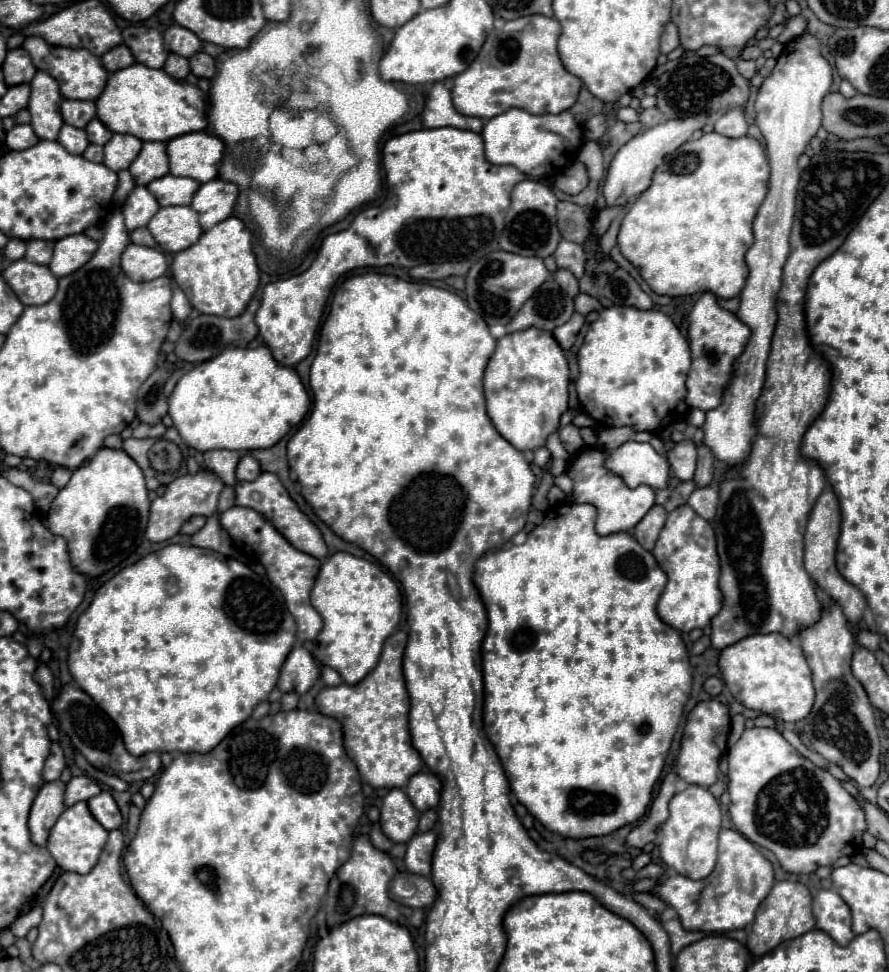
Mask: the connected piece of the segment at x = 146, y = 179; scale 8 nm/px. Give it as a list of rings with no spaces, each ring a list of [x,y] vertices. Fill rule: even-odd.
[[[144,142],[138,158],[130,164],[130,174],[136,184],[150,184],[168,174],[168,156],[164,142]]]

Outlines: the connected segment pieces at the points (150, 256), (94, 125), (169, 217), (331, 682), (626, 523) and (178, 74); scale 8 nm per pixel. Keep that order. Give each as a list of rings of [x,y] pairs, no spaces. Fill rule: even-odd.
[[[128,244],[122,254],[122,270],[134,282],[154,280],[166,274],[168,262],[158,248]]]
[[[94,118],[94,120],[86,126],[86,134],[88,134],[88,140],[90,140],[92,144],[100,144],[100,146],[104,146],[104,144],[112,138],[112,132],[110,132],[98,118]]]
[[[190,206],[160,208],[146,226],[164,252],[180,252],[198,242],[202,228]]]
[[[324,666],[324,668],[322,668],[322,674],[320,674],[320,678],[322,678],[324,686],[340,686],[340,684],[342,684],[342,678],[340,678],[340,674],[338,674],[336,670],[328,668],[328,666]]]
[[[584,448],[576,460],[570,462],[568,476],[574,480],[574,498],[578,504],[592,504],[598,510],[598,522],[596,522],[596,534],[610,536],[618,532],[632,532],[634,526],[646,516],[650,506],[654,506],[654,490],[650,486],[638,486],[628,488],[620,476],[610,474],[604,468],[606,454],[598,448]]]
[[[170,54],[168,56],[168,60],[164,64],[164,70],[166,70],[166,74],[170,74],[176,80],[184,80],[188,76],[188,72],[190,72],[188,60],[182,58],[182,56],[178,56],[178,54]]]

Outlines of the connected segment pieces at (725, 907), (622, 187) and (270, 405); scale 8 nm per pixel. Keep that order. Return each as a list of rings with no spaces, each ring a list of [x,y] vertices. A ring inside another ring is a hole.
[[[722,830],[718,838],[718,862],[714,872],[704,880],[688,880],[682,876],[668,876],[660,882],[640,880],[628,886],[628,890],[654,892],[668,906],[672,906],[686,930],[702,932],[726,932],[746,928],[754,922],[758,904],[766,898],[774,884],[772,864],[760,854],[760,850],[744,838],[738,830]]]
[[[690,116],[684,120],[666,120],[654,128],[648,128],[648,130],[636,134],[630,142],[626,142],[614,156],[614,160],[608,168],[608,174],[606,174],[606,182],[602,188],[606,206],[626,206],[634,198],[638,198],[650,186],[652,174],[664,162],[664,156],[674,152],[686,140],[690,140],[692,132],[702,128],[704,122],[706,122],[706,116]]]
[[[268,346],[258,348],[226,348],[222,354],[194,366],[190,372],[186,372],[174,392],[168,398],[170,404],[170,418],[174,422],[174,428],[180,432],[182,440],[200,450],[258,450],[258,448],[272,448],[280,438],[284,438],[294,426],[298,426],[308,410],[310,410],[310,396],[298,376],[298,372],[292,366],[278,366],[274,362],[274,356],[270,354]]]

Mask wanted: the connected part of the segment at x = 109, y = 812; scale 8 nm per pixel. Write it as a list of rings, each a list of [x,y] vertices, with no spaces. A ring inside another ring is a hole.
[[[102,790],[98,796],[88,800],[88,808],[92,812],[92,816],[106,828],[106,830],[114,830],[120,828],[122,824],[122,814],[112,798],[112,794],[108,790]]]

